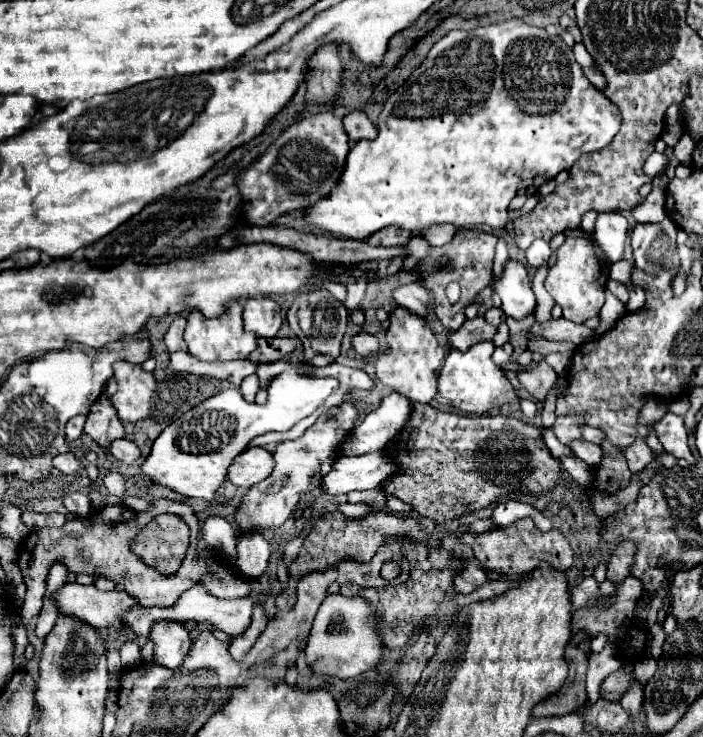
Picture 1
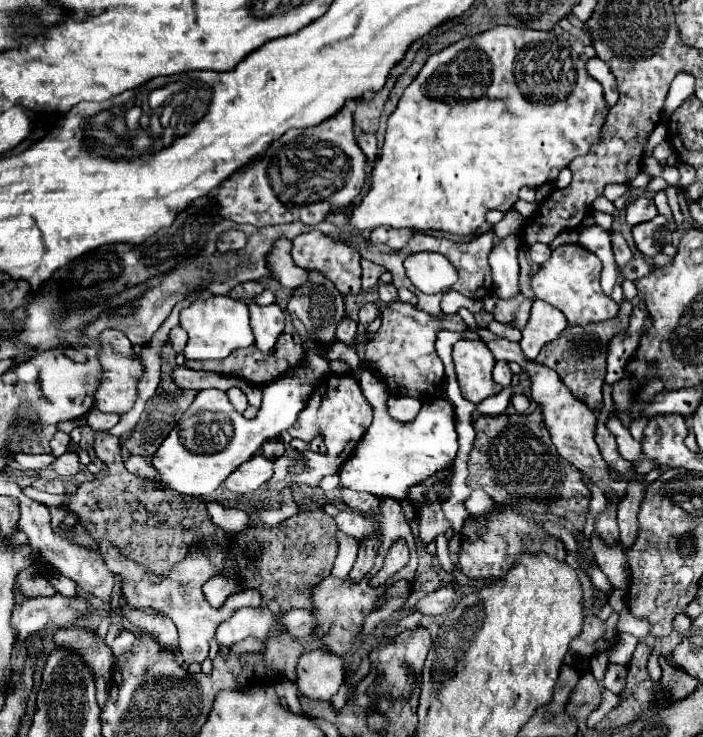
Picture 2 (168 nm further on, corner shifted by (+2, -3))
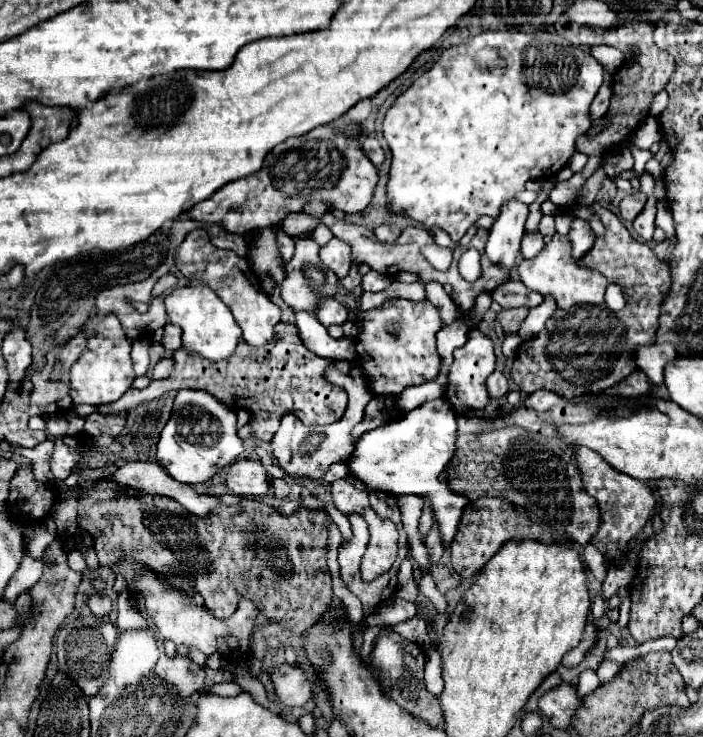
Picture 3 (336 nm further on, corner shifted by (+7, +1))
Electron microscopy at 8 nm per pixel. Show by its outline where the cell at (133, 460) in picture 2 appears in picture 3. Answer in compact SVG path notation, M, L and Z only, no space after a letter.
M129 461L113 473L111 481L149 495L171 497L185 505L185 509L189 509L193 515L207 515L221 503L217 497L199 495L189 485L175 481L163 467L153 461Z

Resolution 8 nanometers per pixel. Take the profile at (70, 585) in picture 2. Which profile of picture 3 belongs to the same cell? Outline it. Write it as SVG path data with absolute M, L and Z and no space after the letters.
M23 539L23 559L21 559L21 565L17 569L17 573L13 573L13 577L9 579L7 587L5 587L5 593L3 593L3 601L9 601L9 603L15 603L17 597L21 593L25 593L27 589L31 589L41 573L43 573L43 563L41 559L33 559L29 553L27 553L27 539Z

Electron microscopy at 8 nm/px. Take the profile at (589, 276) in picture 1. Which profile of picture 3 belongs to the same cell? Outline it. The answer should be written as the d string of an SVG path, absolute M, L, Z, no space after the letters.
M555 233L551 243L547 243L543 247L543 251L539 251L537 257L533 259L523 259L519 263L517 269L521 281L533 289L539 291L543 297L551 295L557 301L559 309L571 309L573 305L601 305L603 303L603 295L607 289L607 279L587 267L579 267L577 261L571 257L571 245L569 245L569 237L567 235L559 235Z

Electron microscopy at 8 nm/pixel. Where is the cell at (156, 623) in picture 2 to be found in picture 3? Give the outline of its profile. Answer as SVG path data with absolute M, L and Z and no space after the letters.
M93 593L93 595L89 595L87 605L93 611L93 615L97 615L97 617L103 617L103 615L109 615L111 613L111 599L107 595Z

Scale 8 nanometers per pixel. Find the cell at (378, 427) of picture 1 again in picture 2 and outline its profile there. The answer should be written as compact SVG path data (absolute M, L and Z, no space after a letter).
M390 395L386 401L388 413L400 421L400 423L410 423L414 417L420 413L422 401L416 397L404 397L404 395Z

